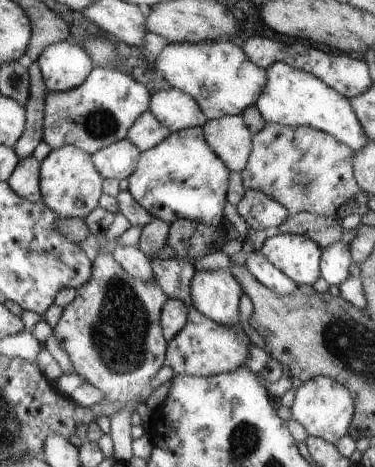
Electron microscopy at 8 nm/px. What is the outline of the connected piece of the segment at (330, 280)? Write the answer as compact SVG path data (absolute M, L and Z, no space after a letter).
M341 241L331 247L322 248L320 277L329 285L339 287L349 277L351 266L352 255L346 243Z

